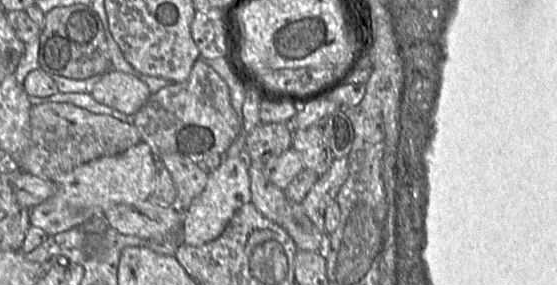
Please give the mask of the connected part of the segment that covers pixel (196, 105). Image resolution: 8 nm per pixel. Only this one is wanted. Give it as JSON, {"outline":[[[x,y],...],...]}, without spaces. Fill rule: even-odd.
{"outline":[[[200,57],[194,62],[190,76],[185,82],[170,83],[151,94],[146,103],[133,114],[132,124],[137,128],[141,141],[150,146],[154,162],[162,154],[175,155],[193,162],[201,161],[206,153],[225,154],[241,132],[240,118],[232,107],[227,84]]]}

